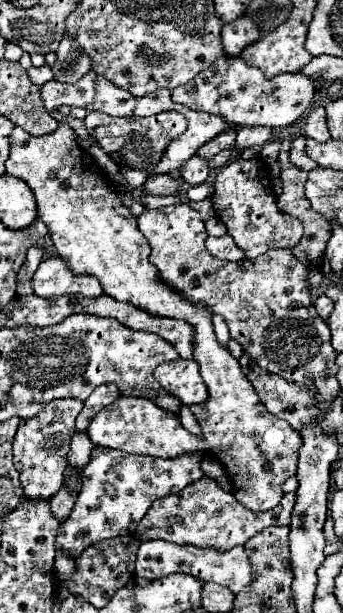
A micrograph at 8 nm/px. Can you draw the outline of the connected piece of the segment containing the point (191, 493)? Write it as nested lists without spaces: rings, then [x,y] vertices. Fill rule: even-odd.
[[[202,478],[202,482],[194,482],[194,486],[186,486],[180,494],[170,494],[160,498],[150,506],[146,518],[138,524],[136,536],[140,540],[166,540],[174,544],[194,544],[198,548],[216,548],[230,550],[234,546],[244,546],[254,534],[262,532],[268,526],[290,526],[290,514],[296,502],[296,494],[284,494],[282,502],[268,512],[254,514],[246,510],[236,498],[222,490],[216,480]]]

